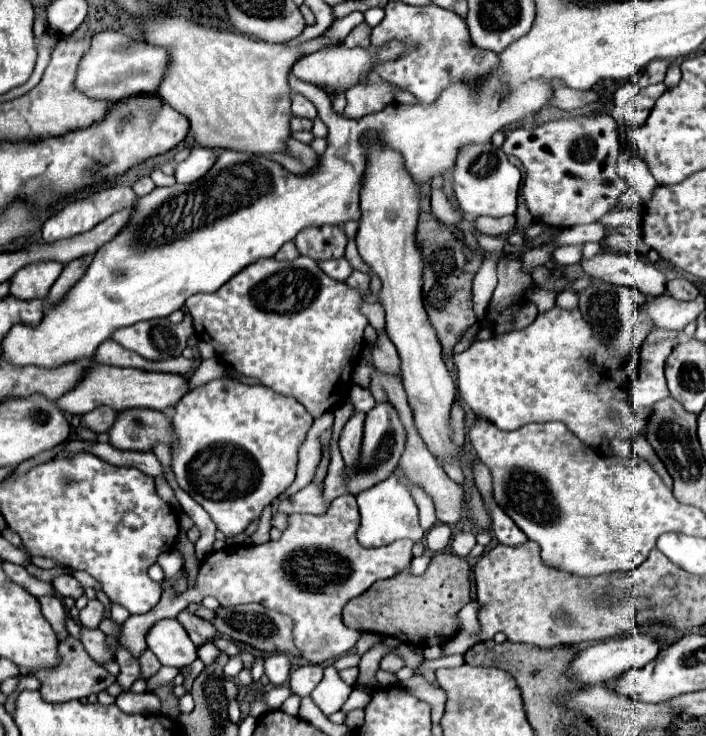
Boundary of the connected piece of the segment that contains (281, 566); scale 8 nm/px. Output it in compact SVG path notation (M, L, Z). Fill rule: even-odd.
M344 494L332 502L326 514L292 514L290 526L280 540L262 546L232 546L204 558L196 586L182 594L166 590L160 602L146 614L130 616L118 642L134 658L146 650L146 632L164 618L176 618L190 602L202 602L206 596L218 598L220 606L238 606L258 602L268 610L288 614L294 620L294 644L300 656L312 664L334 660L348 654L360 638L360 632L342 624L342 608L352 598L364 594L376 580L386 580L402 572L412 560L412 540L396 540L376 550L364 548L356 540L360 512L356 498Z

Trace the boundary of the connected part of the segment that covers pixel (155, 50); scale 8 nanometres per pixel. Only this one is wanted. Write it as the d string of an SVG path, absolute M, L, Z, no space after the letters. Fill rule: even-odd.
M110 30L100 32L92 36L90 50L86 52L86 56L82 56L78 64L76 90L84 92L88 98L108 100L108 102L118 102L126 96L136 96L136 94L156 94L168 58L170 56L166 48L130 40L120 32L110 32Z

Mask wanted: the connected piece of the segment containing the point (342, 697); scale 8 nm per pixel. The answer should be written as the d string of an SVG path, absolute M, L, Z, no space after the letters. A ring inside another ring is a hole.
M326 666L324 668L324 678L322 682L316 686L316 690L312 692L312 700L314 704L329 717L331 714L339 711L341 706L348 700L350 696L350 684L346 684L338 670L334 666ZM334 680L340 680L334 684Z

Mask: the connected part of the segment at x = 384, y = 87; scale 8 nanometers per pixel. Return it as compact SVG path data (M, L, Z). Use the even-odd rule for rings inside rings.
M378 78L370 80L366 86L356 84L348 88L348 104L344 116L362 118L366 114L380 112L384 106L388 106L394 100L394 90L398 90L394 84L388 84Z

